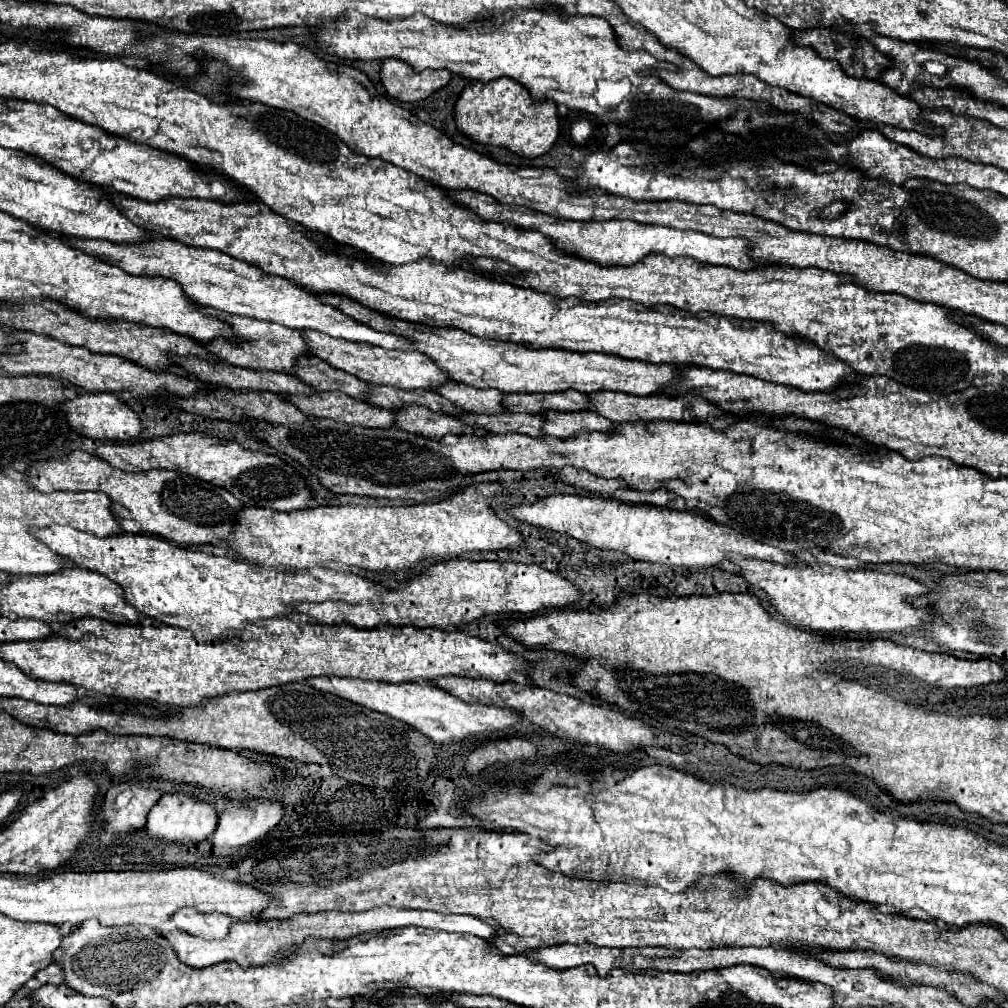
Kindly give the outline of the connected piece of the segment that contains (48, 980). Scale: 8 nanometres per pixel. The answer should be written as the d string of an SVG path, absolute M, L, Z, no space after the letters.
M51 962L45 970L37 972L35 978L37 978L41 984L63 984L63 982L65 982L65 970L63 970L61 964Z

